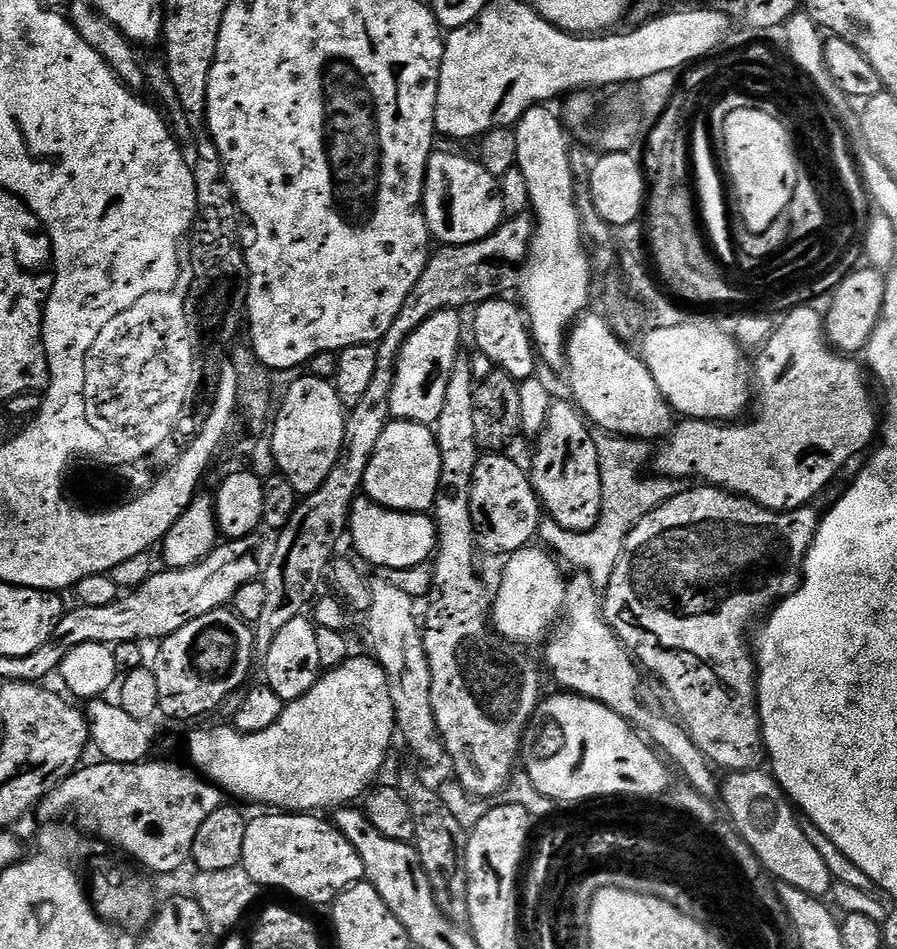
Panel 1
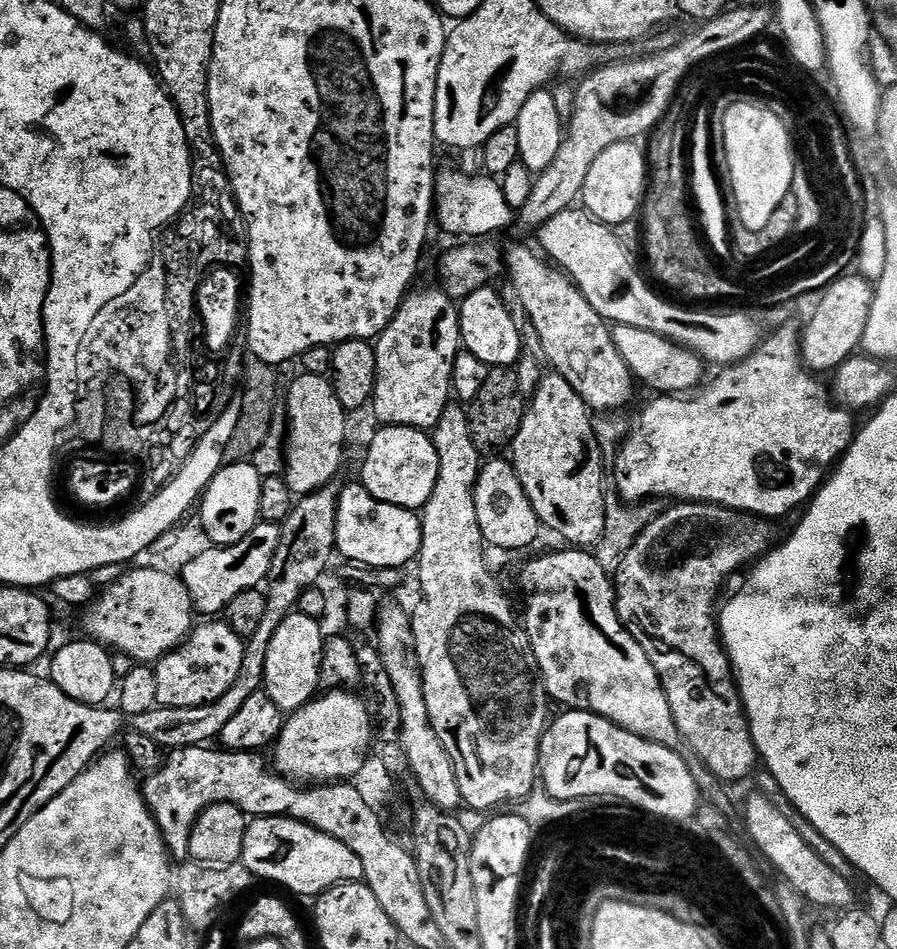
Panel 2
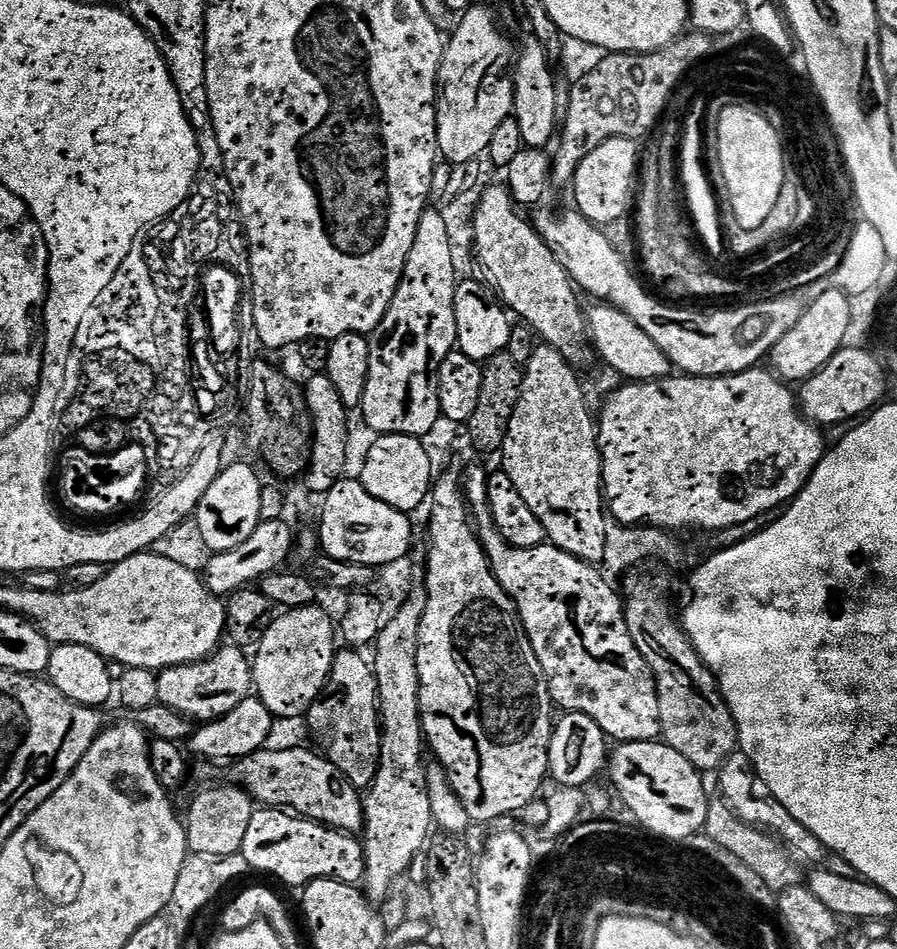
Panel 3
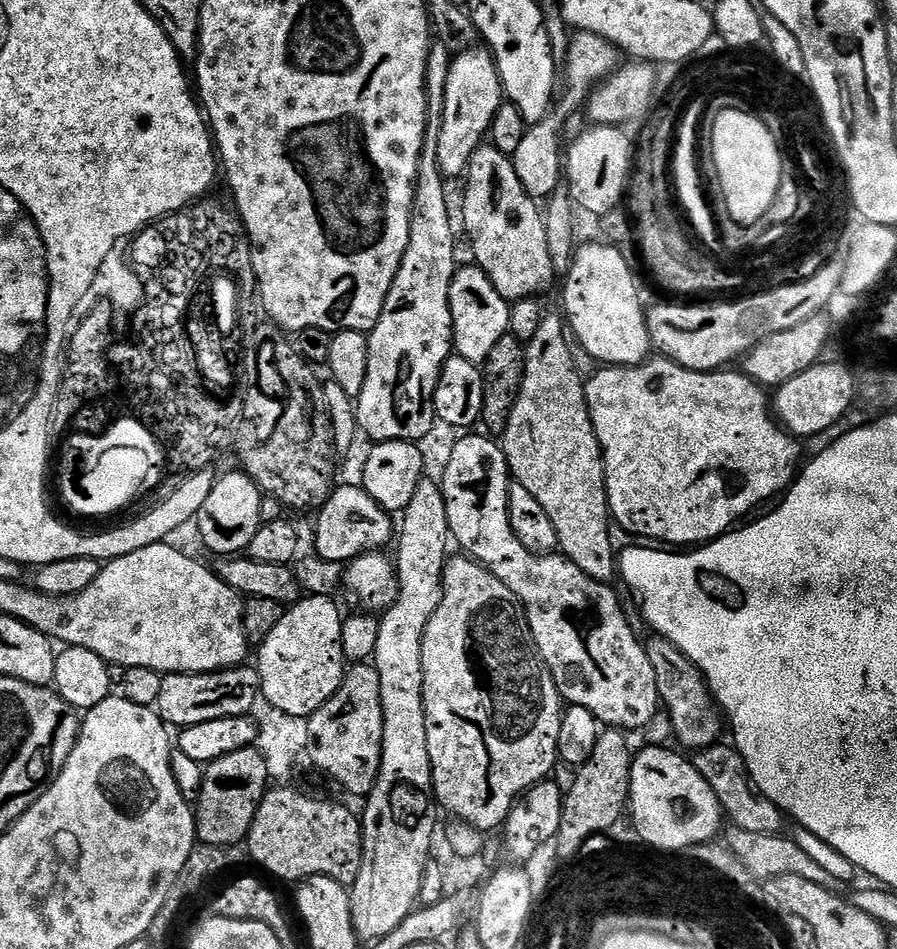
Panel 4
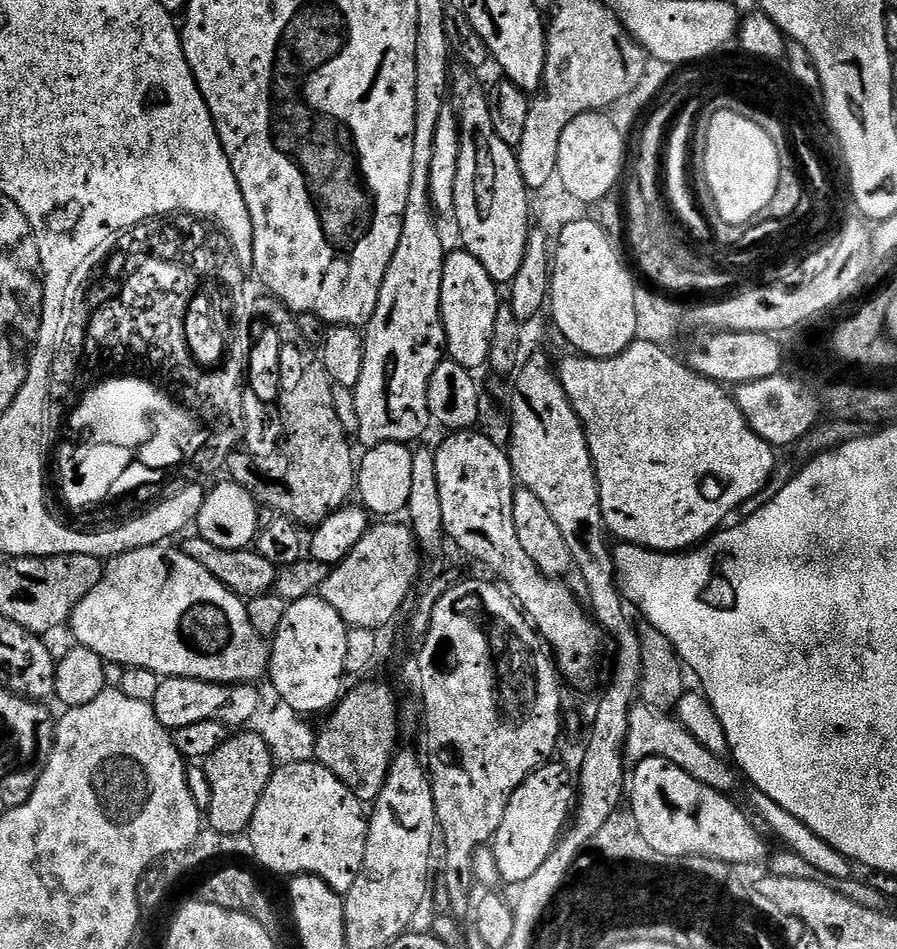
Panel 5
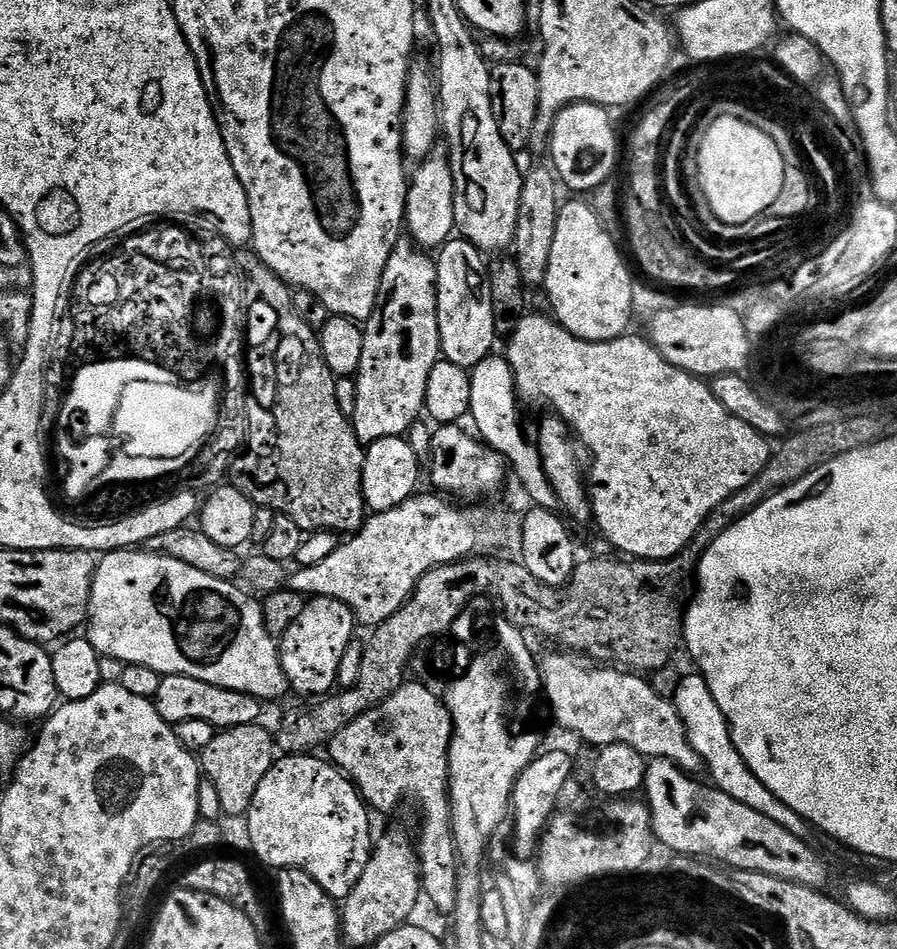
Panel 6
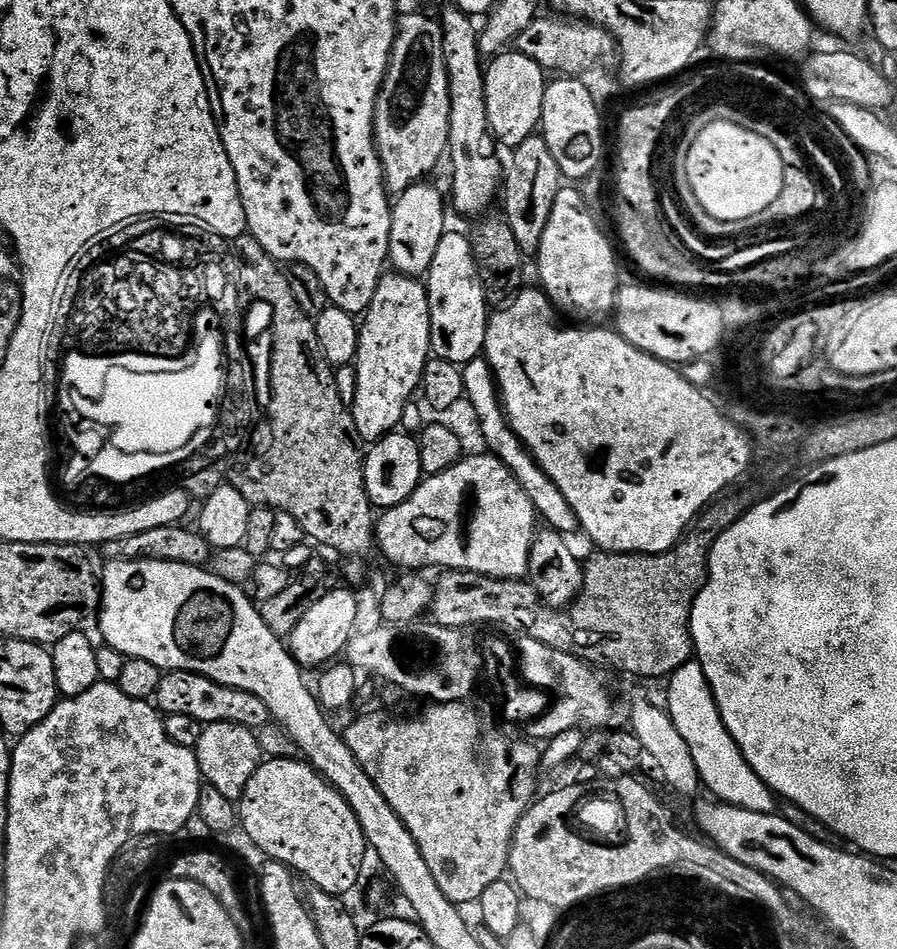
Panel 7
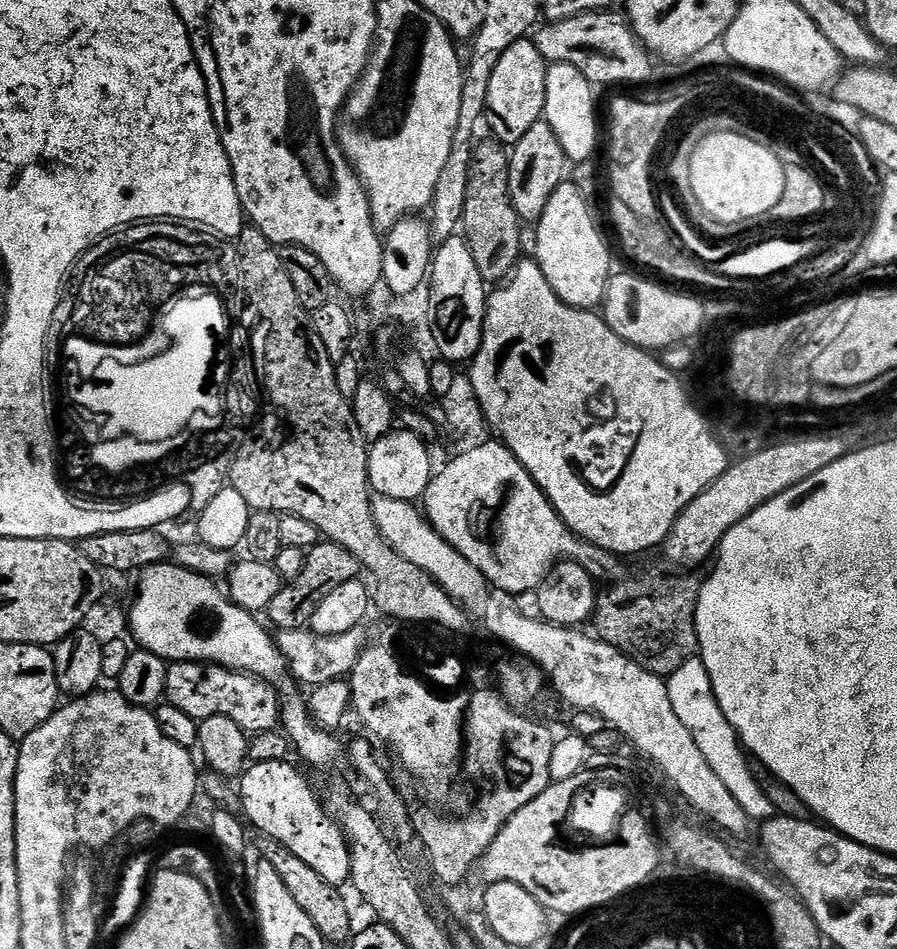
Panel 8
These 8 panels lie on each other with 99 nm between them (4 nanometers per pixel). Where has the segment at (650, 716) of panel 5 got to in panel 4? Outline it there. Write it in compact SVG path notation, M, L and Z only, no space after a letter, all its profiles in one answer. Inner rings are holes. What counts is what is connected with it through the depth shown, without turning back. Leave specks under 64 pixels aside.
M717 742L709 748L699 749L691 757L693 766L698 774L702 774L702 778L706 778L706 782L710 782L710 790L714 790L723 815L727 819L729 816L735 827L751 833L777 835L782 829L780 827L786 823L784 813L777 804L770 802L770 798L766 798L766 794L762 794L762 790L758 790L742 754L731 743L724 743Z

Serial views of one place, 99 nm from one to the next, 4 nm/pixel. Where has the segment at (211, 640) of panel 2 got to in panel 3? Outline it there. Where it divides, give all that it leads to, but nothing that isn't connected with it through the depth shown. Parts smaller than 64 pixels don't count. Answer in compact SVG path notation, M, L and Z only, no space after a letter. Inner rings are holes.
M221 646L205 660L165 668L158 675L160 703L196 722L216 720L230 714L230 710L246 699L253 688L252 665L245 649L239 646Z

